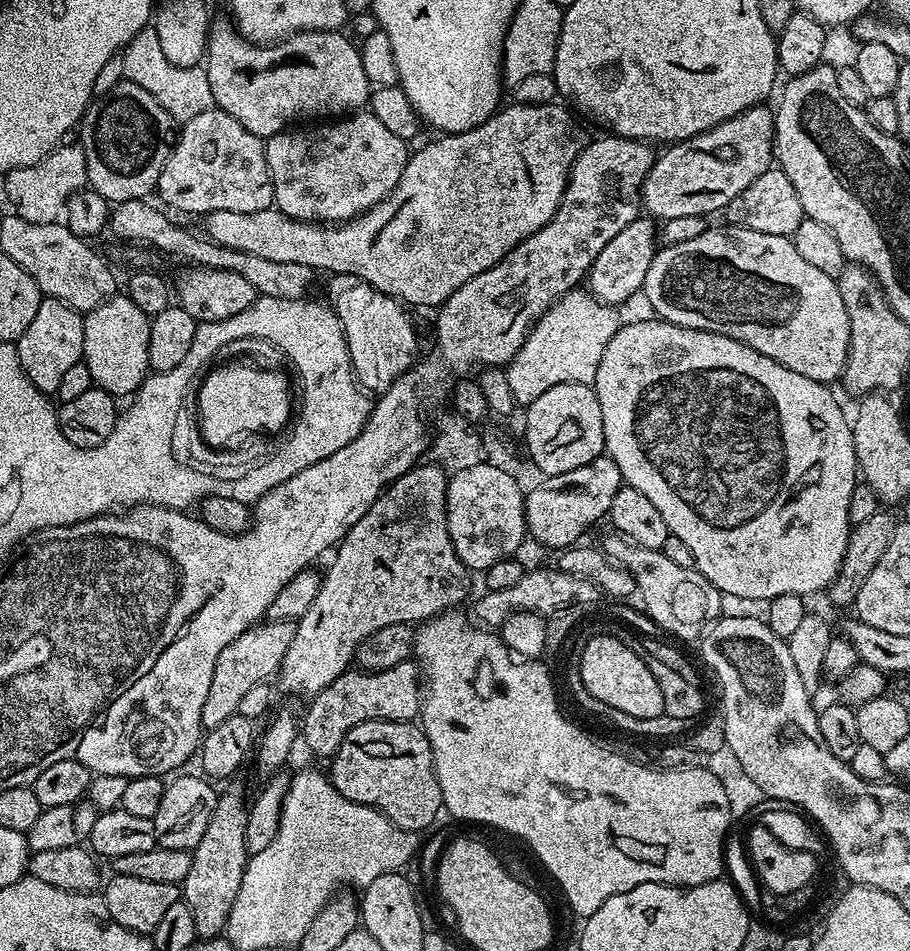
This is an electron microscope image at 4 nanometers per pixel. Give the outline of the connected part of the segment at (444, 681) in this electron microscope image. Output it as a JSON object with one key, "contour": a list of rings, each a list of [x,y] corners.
{"contour":[[[460,610],[442,612],[438,616],[423,621],[414,632],[414,660],[418,665],[419,675],[426,681],[426,691],[422,696],[422,707],[418,720],[423,727],[426,738],[430,742],[430,750],[434,758],[434,770],[438,778],[438,786],[442,790],[442,798],[444,799],[442,805],[443,811],[445,813],[449,812],[456,820],[469,820],[472,824],[485,824],[488,828],[497,828],[498,831],[505,832],[508,836],[517,836],[522,843],[528,844],[529,850],[544,863],[545,870],[560,883],[560,888],[564,891],[564,896],[568,899],[569,906],[580,915],[580,918],[587,918],[590,914],[594,914],[594,910],[598,910],[598,906],[602,906],[602,902],[606,902],[606,898],[610,898],[614,894],[626,894],[626,890],[634,890],[634,886],[642,886],[643,884],[670,884],[677,888],[693,888],[694,886],[705,884],[711,880],[721,879],[722,873],[725,871],[724,845],[725,837],[730,831],[730,825],[728,825],[728,823],[732,820],[732,804],[728,801],[728,792],[724,789],[723,782],[715,776],[713,769],[709,767],[704,769],[666,768],[661,770],[659,767],[652,766],[652,768],[650,768],[651,766],[647,763],[632,761],[630,757],[623,757],[622,754],[616,754],[613,751],[602,749],[601,746],[598,746],[596,738],[592,736],[588,737],[578,725],[571,724],[571,722],[560,713],[560,704],[556,701],[556,688],[552,685],[552,676],[540,665],[540,662],[532,658],[525,659],[521,662],[519,659],[514,658],[513,653],[509,652],[507,646],[495,631],[489,630],[483,626],[477,626],[465,615],[465,613],[464,616],[460,613]]]}

